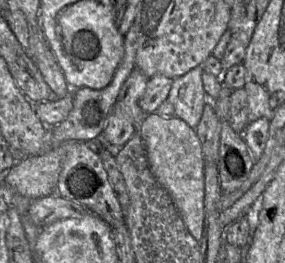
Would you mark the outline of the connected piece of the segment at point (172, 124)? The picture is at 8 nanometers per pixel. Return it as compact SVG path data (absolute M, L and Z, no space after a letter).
M151 113L143 120L138 132L145 143L152 173L172 198L190 234L200 242L205 220L205 159L196 129L176 116L163 117L158 113Z

